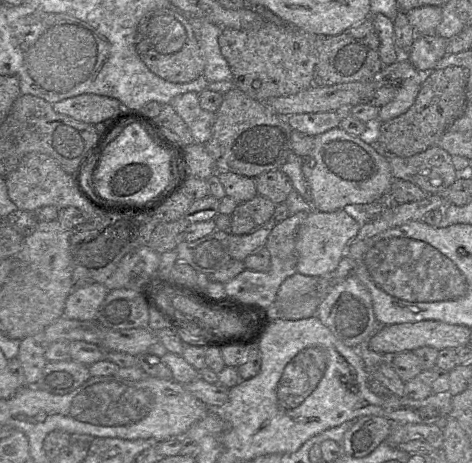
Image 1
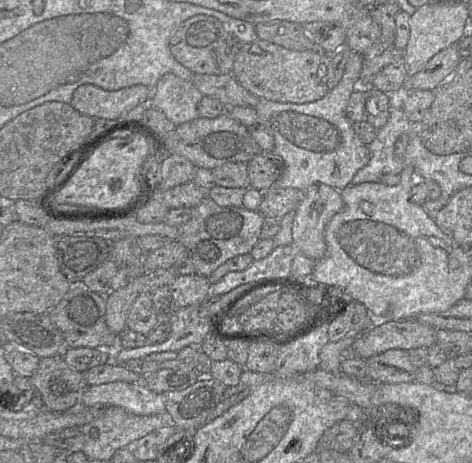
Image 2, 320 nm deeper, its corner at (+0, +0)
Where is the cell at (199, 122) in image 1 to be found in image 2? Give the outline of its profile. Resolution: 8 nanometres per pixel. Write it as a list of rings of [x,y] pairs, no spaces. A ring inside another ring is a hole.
[[[167,73],[151,90],[148,107],[162,111],[175,126],[178,126],[199,117],[198,103],[202,97],[202,93],[191,81]]]

